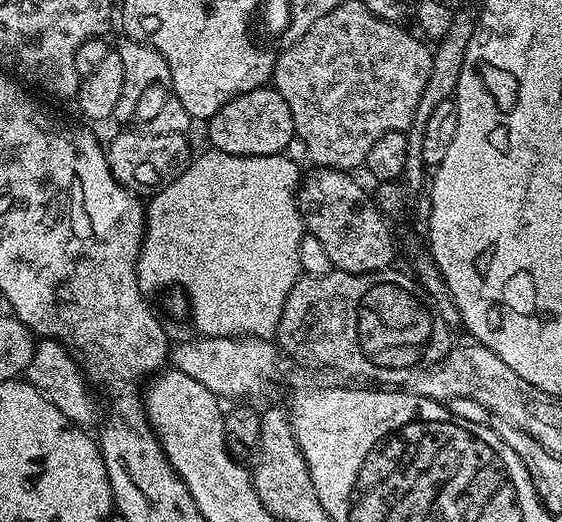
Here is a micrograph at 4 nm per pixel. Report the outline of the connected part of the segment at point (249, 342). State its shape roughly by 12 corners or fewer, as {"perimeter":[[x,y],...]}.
{"perimeter":[[195,336],[172,367],[220,398],[263,394],[288,359],[266,338]]}

